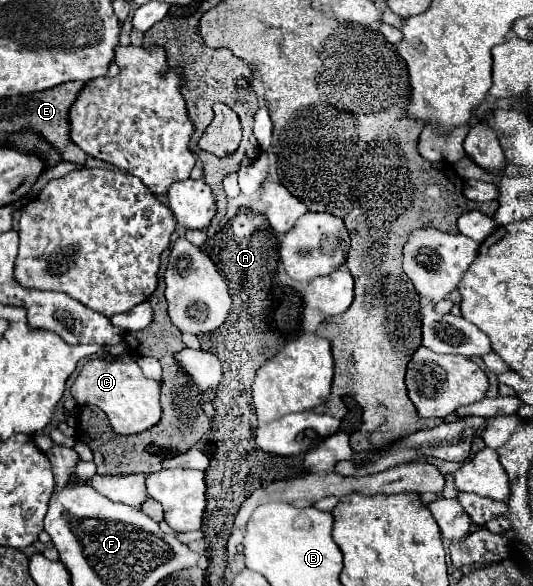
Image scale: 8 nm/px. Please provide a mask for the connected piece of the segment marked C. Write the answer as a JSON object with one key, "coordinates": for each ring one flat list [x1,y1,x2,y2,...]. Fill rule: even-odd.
{"coordinates":[[129,355,117,357,117,361,103,361,103,359,89,359,79,377,71,387,71,395,79,405,97,405,111,421,111,427,119,435,141,433,161,419,161,381,151,381,141,373,141,367]]}

